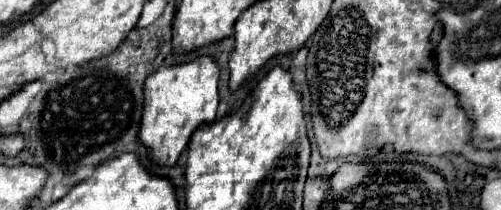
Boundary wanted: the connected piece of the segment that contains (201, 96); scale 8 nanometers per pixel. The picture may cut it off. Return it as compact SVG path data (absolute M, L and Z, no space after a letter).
M198 57L186 65L160 67L144 83L144 115L140 121L140 141L148 147L148 157L156 165L172 167L186 149L192 133L216 119L220 69L210 57Z

